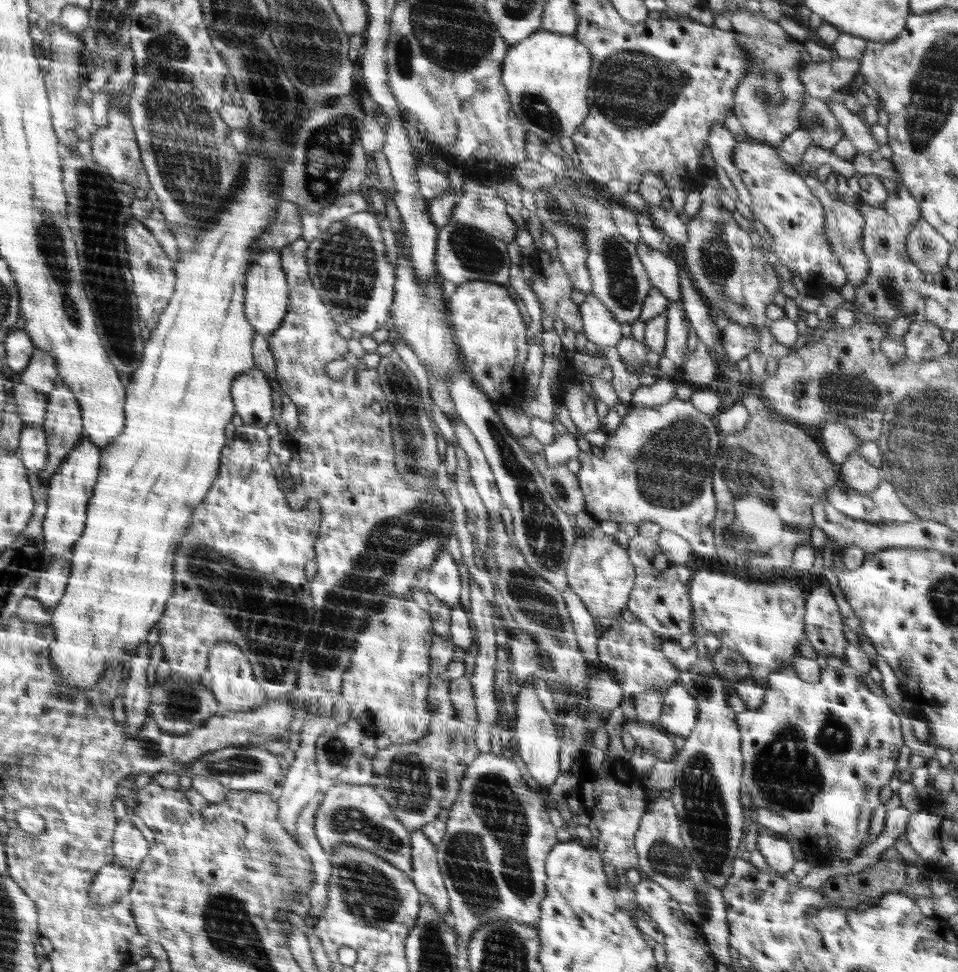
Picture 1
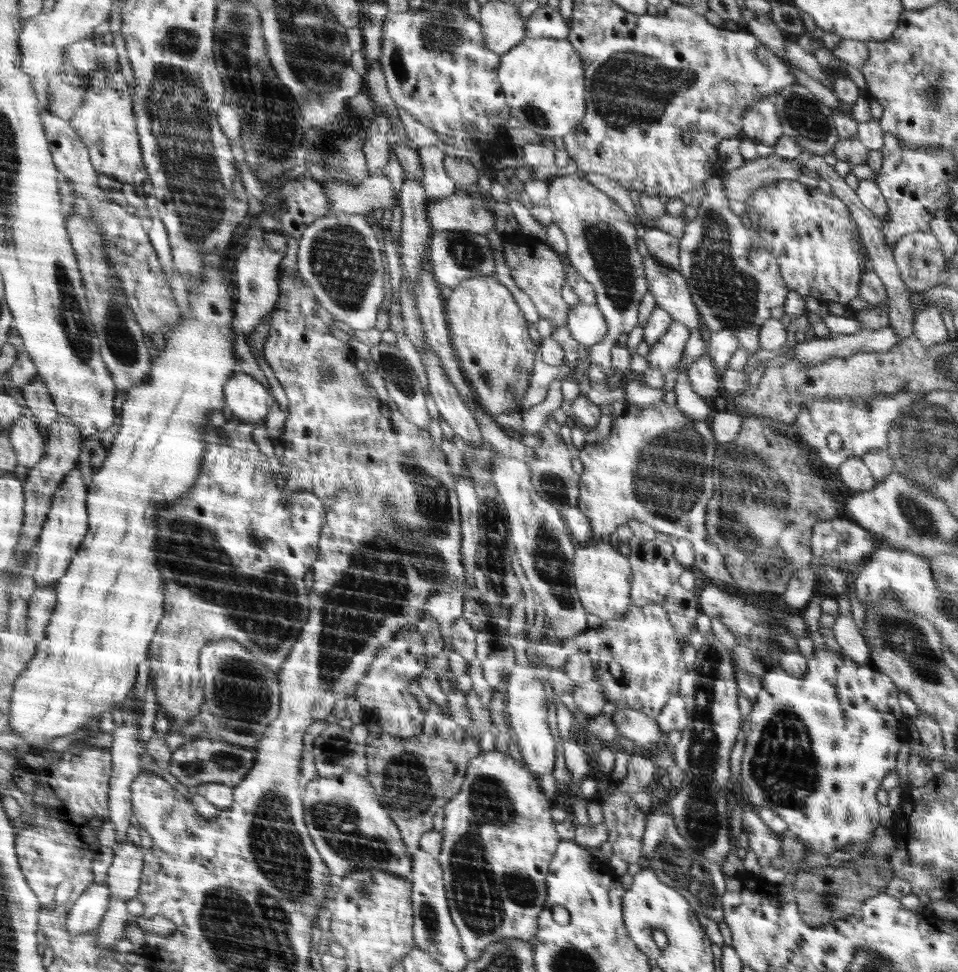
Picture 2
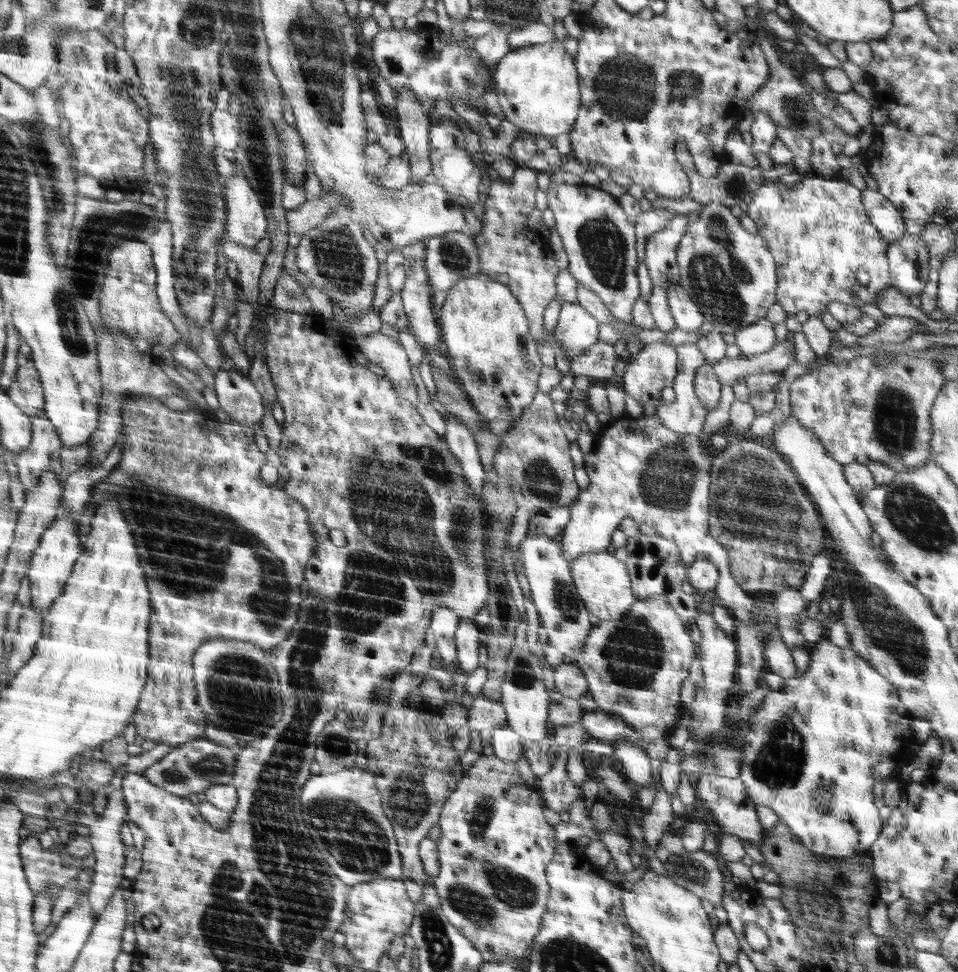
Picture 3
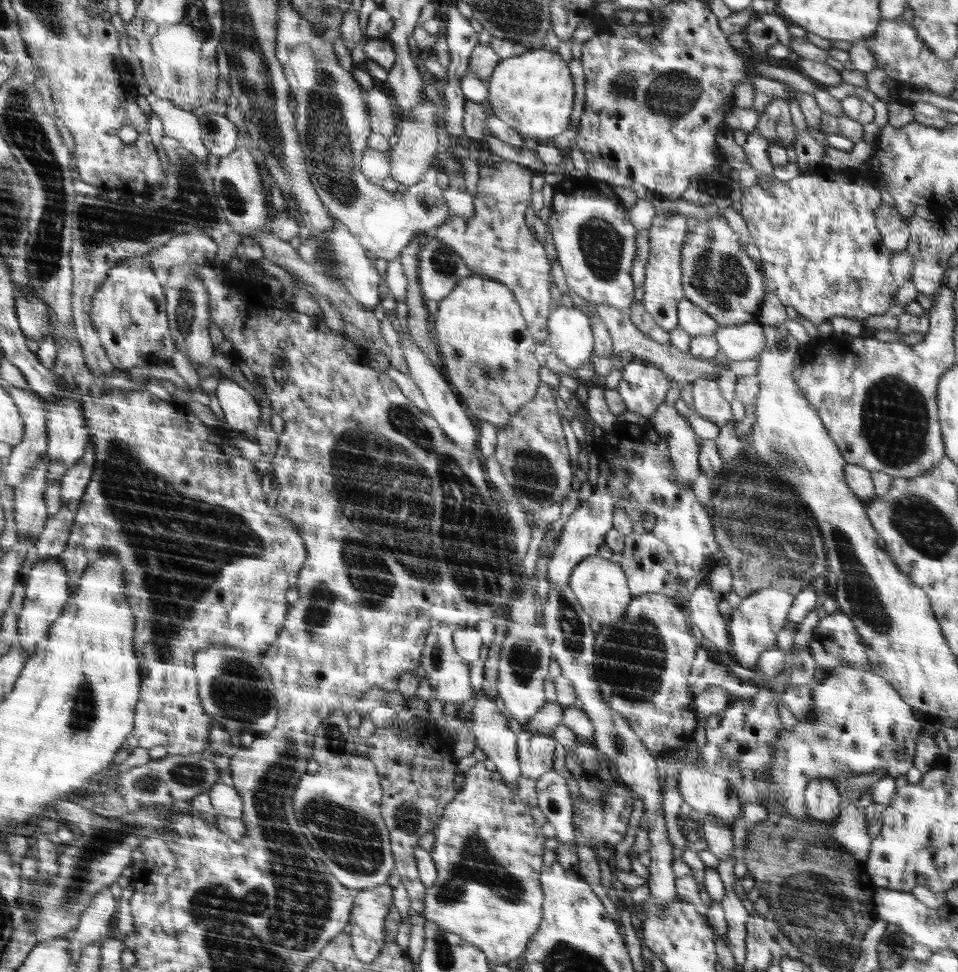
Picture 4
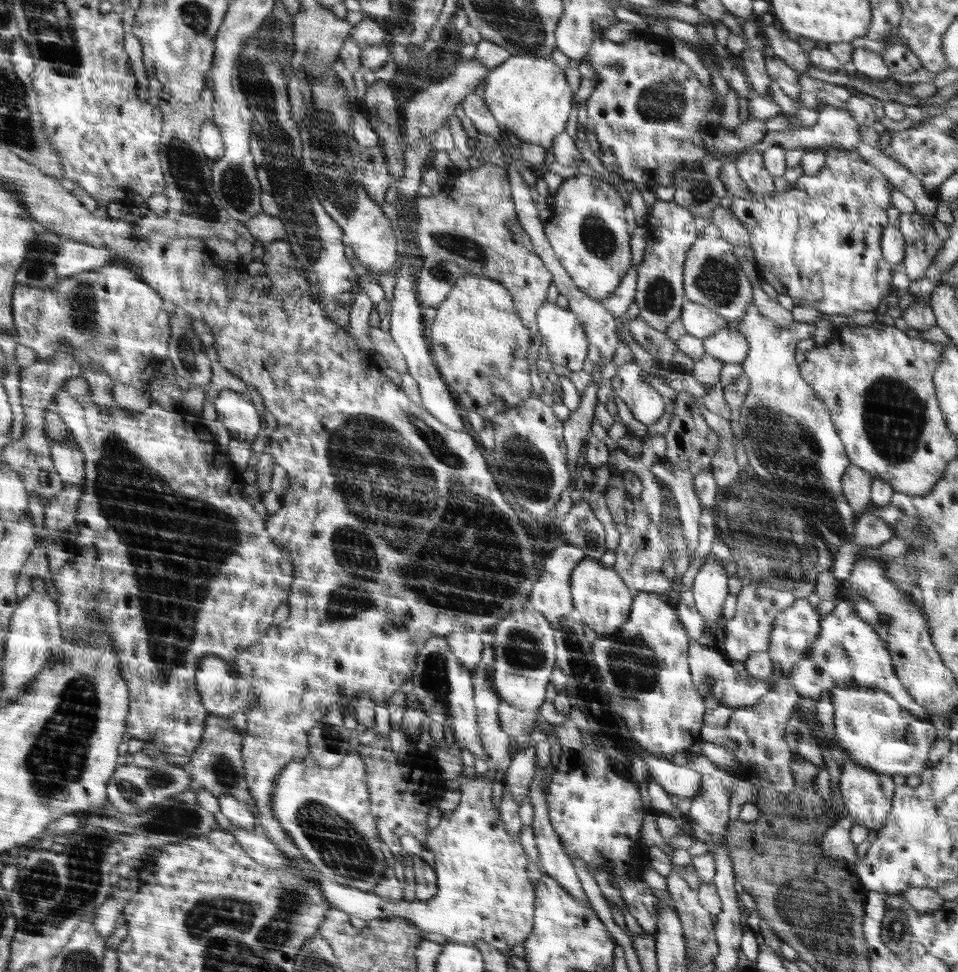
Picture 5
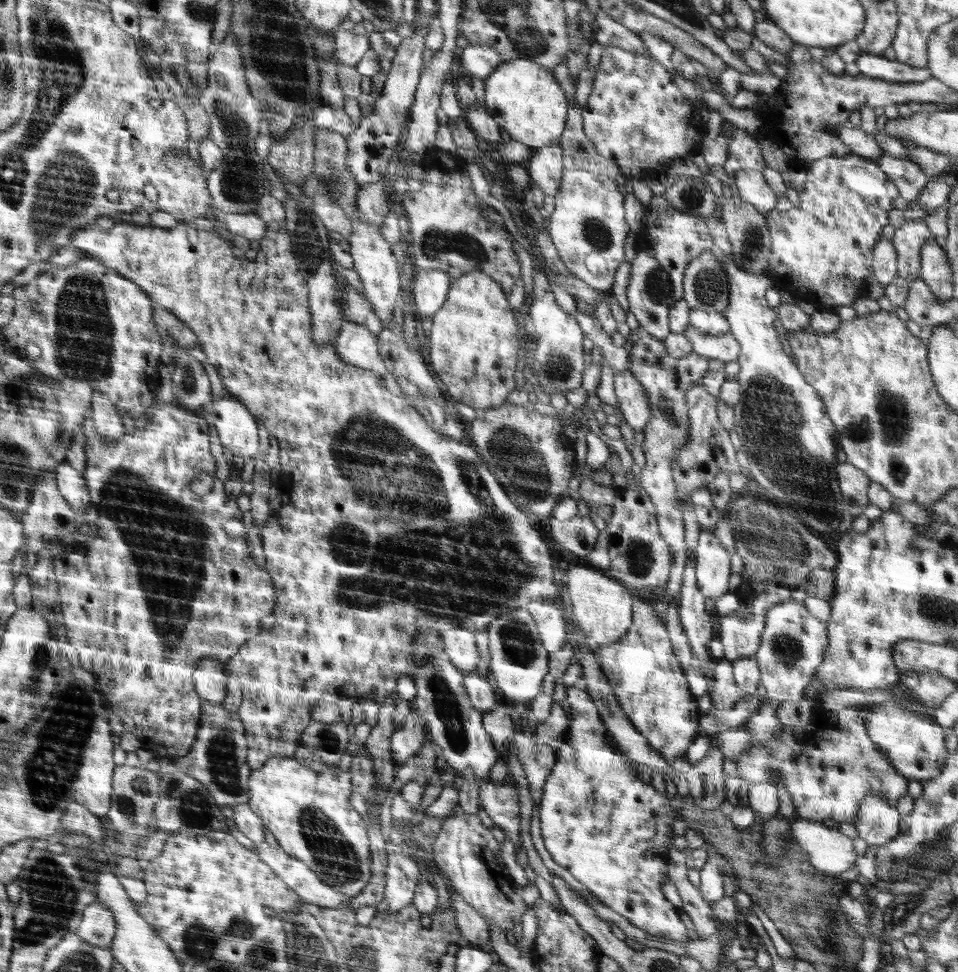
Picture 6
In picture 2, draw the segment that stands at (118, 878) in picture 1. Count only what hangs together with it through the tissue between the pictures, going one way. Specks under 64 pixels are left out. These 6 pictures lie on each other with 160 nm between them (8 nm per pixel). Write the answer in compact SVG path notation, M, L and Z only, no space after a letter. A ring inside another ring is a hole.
M92 884L71 908L71 914L67 917L68 934L78 936L98 927L108 910L109 900L107 884Z

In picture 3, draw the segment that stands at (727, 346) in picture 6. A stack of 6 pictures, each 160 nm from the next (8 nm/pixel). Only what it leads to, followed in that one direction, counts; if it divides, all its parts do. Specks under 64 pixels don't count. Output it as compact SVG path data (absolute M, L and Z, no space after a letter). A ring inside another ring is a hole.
M767 317L734 333L734 342L743 356L769 351L776 343L774 324Z

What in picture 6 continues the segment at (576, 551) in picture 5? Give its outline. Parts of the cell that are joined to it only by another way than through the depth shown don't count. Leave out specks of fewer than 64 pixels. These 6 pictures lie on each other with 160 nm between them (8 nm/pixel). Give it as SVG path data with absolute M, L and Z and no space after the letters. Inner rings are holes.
M562 599L552 600L550 604L534 600L532 604L528 604L527 611L534 616L535 623L540 624L540 636L548 653L560 651L568 634Z

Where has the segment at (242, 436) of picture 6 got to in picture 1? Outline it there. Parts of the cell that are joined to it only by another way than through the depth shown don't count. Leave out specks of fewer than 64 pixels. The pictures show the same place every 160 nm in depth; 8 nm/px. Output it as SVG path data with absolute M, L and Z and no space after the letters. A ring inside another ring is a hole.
M252 368L232 383L236 414L243 424L261 424L264 428L272 420L272 390L264 372Z

